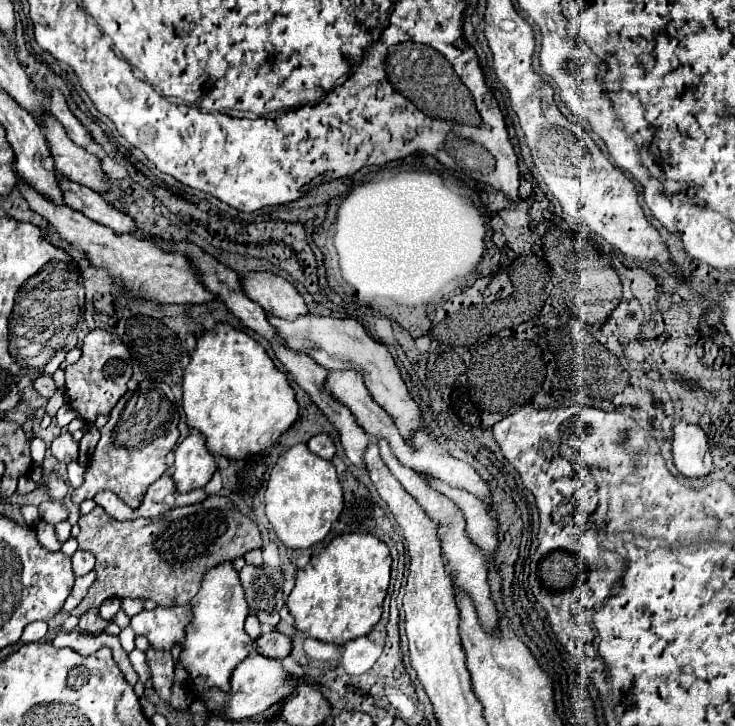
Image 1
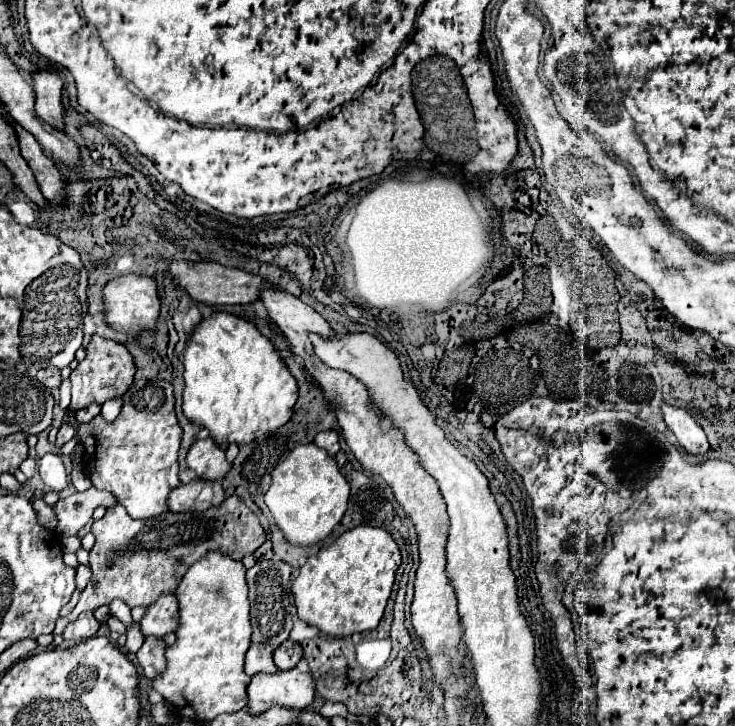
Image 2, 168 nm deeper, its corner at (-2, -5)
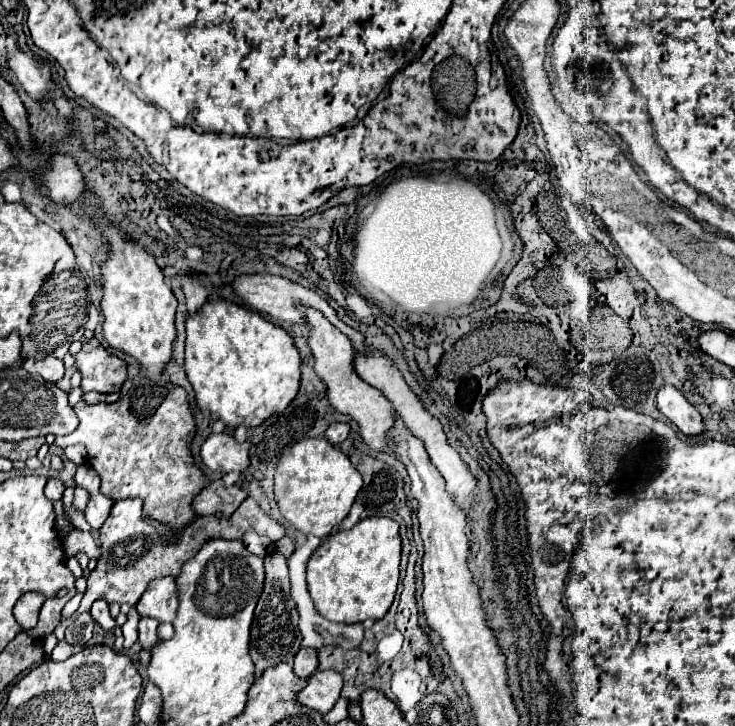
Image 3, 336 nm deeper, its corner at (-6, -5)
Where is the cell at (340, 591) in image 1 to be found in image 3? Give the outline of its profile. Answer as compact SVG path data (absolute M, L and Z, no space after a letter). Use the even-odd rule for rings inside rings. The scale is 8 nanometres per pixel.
M366 517L352 529L330 535L308 559L306 571L308 591L318 613L336 623L382 619L396 595L400 551L402 539L398 523L388 517Z

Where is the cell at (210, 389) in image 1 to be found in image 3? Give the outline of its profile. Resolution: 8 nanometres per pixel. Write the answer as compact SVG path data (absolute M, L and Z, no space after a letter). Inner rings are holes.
M218 299L206 301L194 315L186 319L186 375L194 387L198 407L208 407L212 415L218 415L228 427L256 427L270 415L282 413L300 385L300 355L294 347L294 339L274 323L266 321L256 311L250 311L238 303Z

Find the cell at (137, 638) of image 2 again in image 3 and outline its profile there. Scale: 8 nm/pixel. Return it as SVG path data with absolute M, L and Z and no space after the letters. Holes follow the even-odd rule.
M132 607L130 613L128 613L128 621L122 627L122 633L124 633L124 649L130 649L138 641L138 619L140 619L140 615Z

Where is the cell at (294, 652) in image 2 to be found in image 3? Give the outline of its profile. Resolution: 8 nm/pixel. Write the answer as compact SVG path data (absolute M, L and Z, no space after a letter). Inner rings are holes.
M300 649L294 657L294 673L302 679L308 679L318 669L318 651L316 649Z

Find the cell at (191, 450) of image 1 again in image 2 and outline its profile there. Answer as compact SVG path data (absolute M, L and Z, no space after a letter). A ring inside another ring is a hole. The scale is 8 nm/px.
M210 437L198 439L192 443L186 457L186 465L192 471L196 471L198 479L204 479L204 481L222 479L230 469L230 463L224 457L224 449L218 447Z

